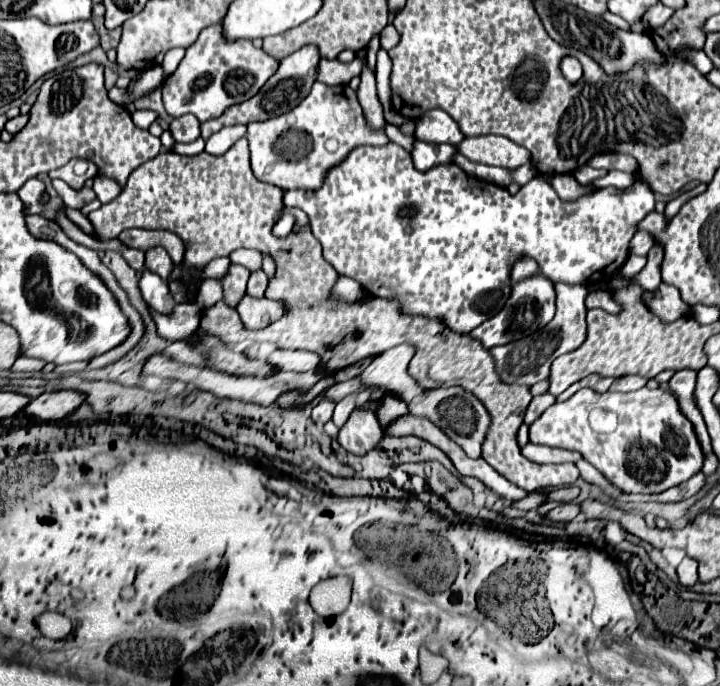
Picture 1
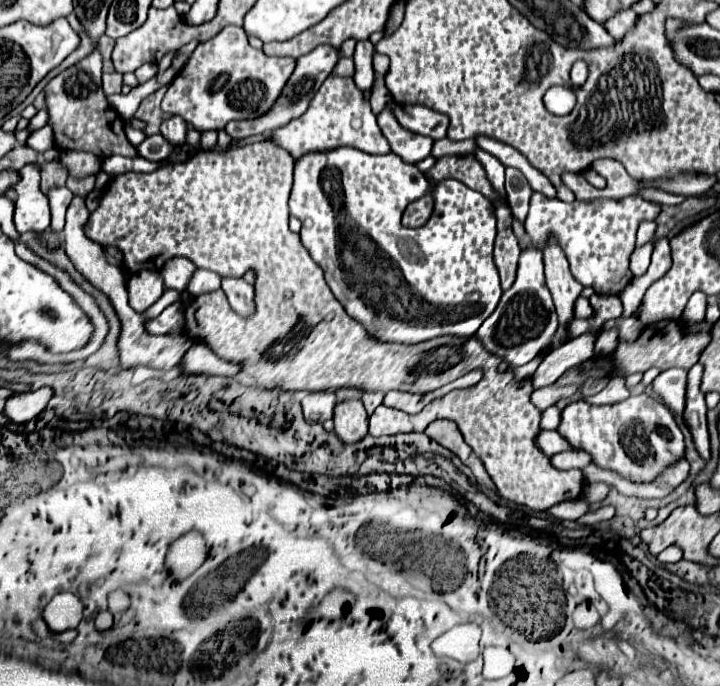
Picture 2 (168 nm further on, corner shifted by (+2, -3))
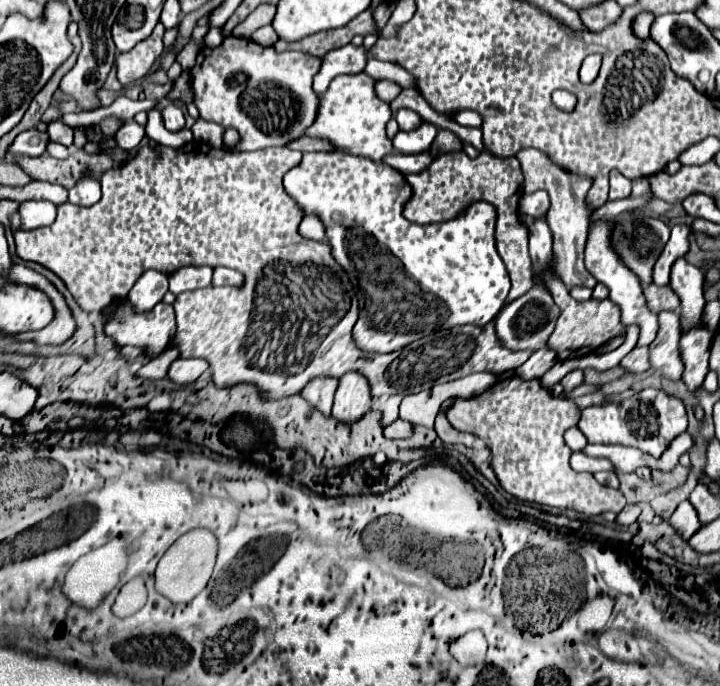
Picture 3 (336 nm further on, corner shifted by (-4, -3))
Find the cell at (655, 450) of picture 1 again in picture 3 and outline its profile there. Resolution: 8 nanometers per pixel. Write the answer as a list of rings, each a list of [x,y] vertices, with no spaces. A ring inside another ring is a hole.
[[[658,393],[654,399],[634,395],[620,405],[594,405],[582,409],[578,429],[584,433],[588,443],[620,443],[626,447],[636,447],[652,457],[660,457],[672,439],[684,433],[688,427],[684,403],[668,393]]]

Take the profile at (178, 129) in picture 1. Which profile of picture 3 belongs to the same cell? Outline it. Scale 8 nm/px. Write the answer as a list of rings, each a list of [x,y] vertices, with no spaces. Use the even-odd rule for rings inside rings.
[[[170,105],[170,107],[166,107],[162,111],[162,117],[164,117],[164,125],[166,125],[168,131],[184,129],[184,113],[182,113],[182,109]]]

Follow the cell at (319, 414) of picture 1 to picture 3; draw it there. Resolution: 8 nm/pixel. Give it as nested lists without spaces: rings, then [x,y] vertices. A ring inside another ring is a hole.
[[[322,377],[322,379],[314,379],[312,383],[308,383],[302,395],[304,399],[308,399],[308,403],[312,403],[312,407],[316,407],[324,417],[328,417],[336,387],[338,387],[338,379]]]

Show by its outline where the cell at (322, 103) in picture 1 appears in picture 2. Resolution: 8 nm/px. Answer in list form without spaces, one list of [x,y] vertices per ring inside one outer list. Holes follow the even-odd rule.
[[[330,75],[322,83],[320,91],[312,97],[310,107],[306,109],[304,115],[292,119],[286,127],[270,133],[270,137],[276,145],[290,151],[294,159],[306,153],[328,151],[344,145],[360,149],[370,155],[386,155],[390,151],[390,145],[386,143],[386,137],[382,135],[376,123],[376,115],[372,113],[364,93],[354,85],[352,77],[338,77],[338,75]]]

